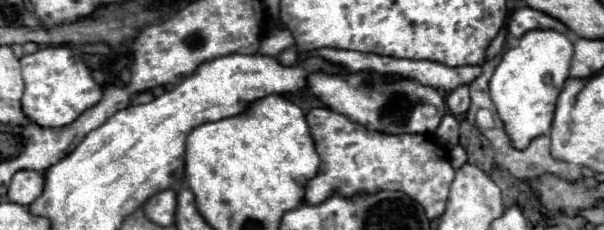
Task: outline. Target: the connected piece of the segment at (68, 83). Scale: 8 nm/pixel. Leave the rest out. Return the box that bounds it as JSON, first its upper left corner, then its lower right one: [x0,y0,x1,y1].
[21,47,103,127]

